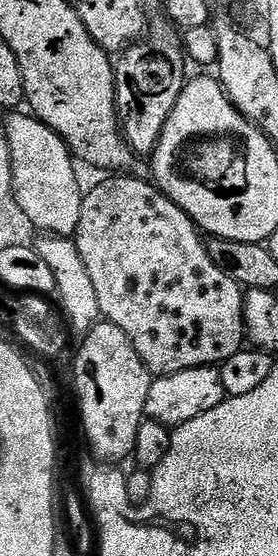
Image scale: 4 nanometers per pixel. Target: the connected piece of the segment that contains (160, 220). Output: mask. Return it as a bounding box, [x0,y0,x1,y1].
[73,175,245,377]

